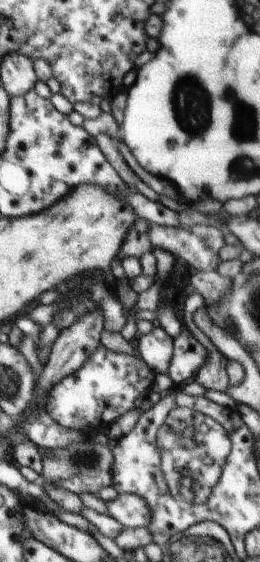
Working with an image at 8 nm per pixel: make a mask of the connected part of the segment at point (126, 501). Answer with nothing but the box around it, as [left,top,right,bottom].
[107,494,152,528]

